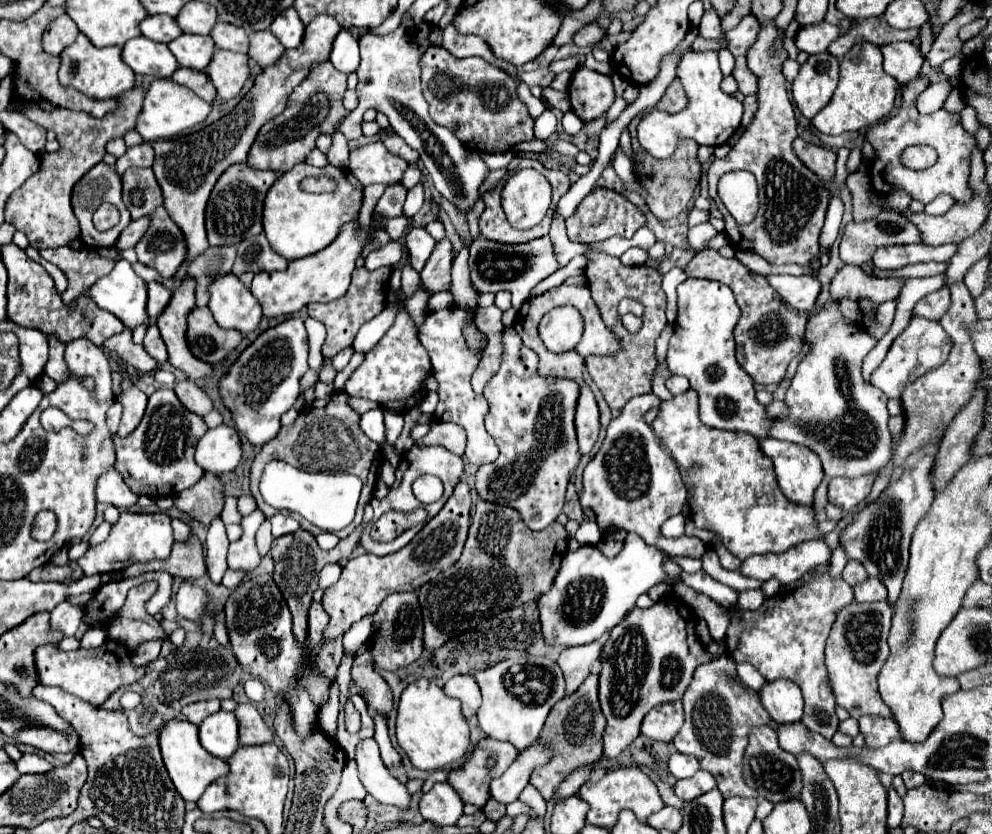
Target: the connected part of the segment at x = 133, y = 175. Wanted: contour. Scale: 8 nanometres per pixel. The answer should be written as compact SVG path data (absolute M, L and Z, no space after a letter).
M131 167L123 173L123 203L133 219L151 215L163 205L161 187L149 167Z

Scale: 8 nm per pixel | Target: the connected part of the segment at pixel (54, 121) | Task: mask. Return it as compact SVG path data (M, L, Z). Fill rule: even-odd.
M139 89L127 91L127 95L119 97L119 107L115 113L93 119L87 113L81 111L69 111L69 109L53 109L51 113L37 107L37 103L23 103L11 101L9 111L23 113L27 119L39 123L41 127L53 129L57 135L57 141L61 143L61 149L57 153L47 153L41 157L41 167L35 175L31 175L9 199L5 205L5 221L15 225L17 231L23 231L29 239L29 245L33 249L47 249L47 247L61 247L67 245L71 239L79 237L79 223L73 215L71 207L71 191L75 183L97 163L103 161L105 155L105 143L115 137L123 137L127 131L135 129L137 115L141 111L145 93Z

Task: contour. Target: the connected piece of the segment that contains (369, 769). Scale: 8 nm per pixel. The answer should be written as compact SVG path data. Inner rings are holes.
M363 739L355 749L355 761L359 767L359 777L369 795L381 803L391 803L399 809L409 809L411 793L403 783L399 783L381 763L379 747L373 739Z

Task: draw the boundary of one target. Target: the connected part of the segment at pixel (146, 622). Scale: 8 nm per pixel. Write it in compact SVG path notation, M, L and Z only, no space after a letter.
M145 583L129 591L125 605L119 609L119 615L115 615L115 623L107 627L109 639L119 639L131 651L149 639L167 639L161 625L145 611L145 601L155 589L155 583Z

